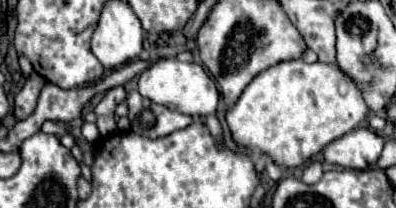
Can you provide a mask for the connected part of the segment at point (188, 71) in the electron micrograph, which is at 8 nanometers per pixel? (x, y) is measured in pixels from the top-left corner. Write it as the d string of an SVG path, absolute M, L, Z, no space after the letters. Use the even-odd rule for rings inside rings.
M178 59L158 61L150 69L146 69L138 79L138 91L154 103L160 103L168 109L174 109L174 111L180 111L180 113L186 113L192 117L212 115L216 111L218 99L220 99L214 81L210 79L210 75L204 71L202 65L182 63Z

